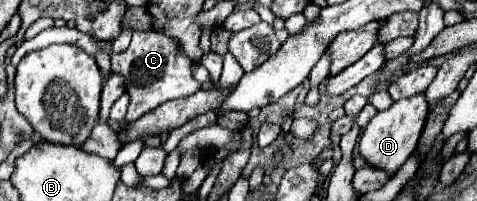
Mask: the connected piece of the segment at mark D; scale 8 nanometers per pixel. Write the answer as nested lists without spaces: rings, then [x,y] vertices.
[[[416,94],[412,98],[398,100],[388,110],[378,112],[368,122],[368,126],[364,128],[360,142],[358,142],[360,156],[364,158],[364,162],[372,168],[384,170],[388,176],[394,176],[400,170],[400,166],[410,158],[410,154],[416,150],[426,116],[428,116],[428,104],[426,104],[424,94]]]

